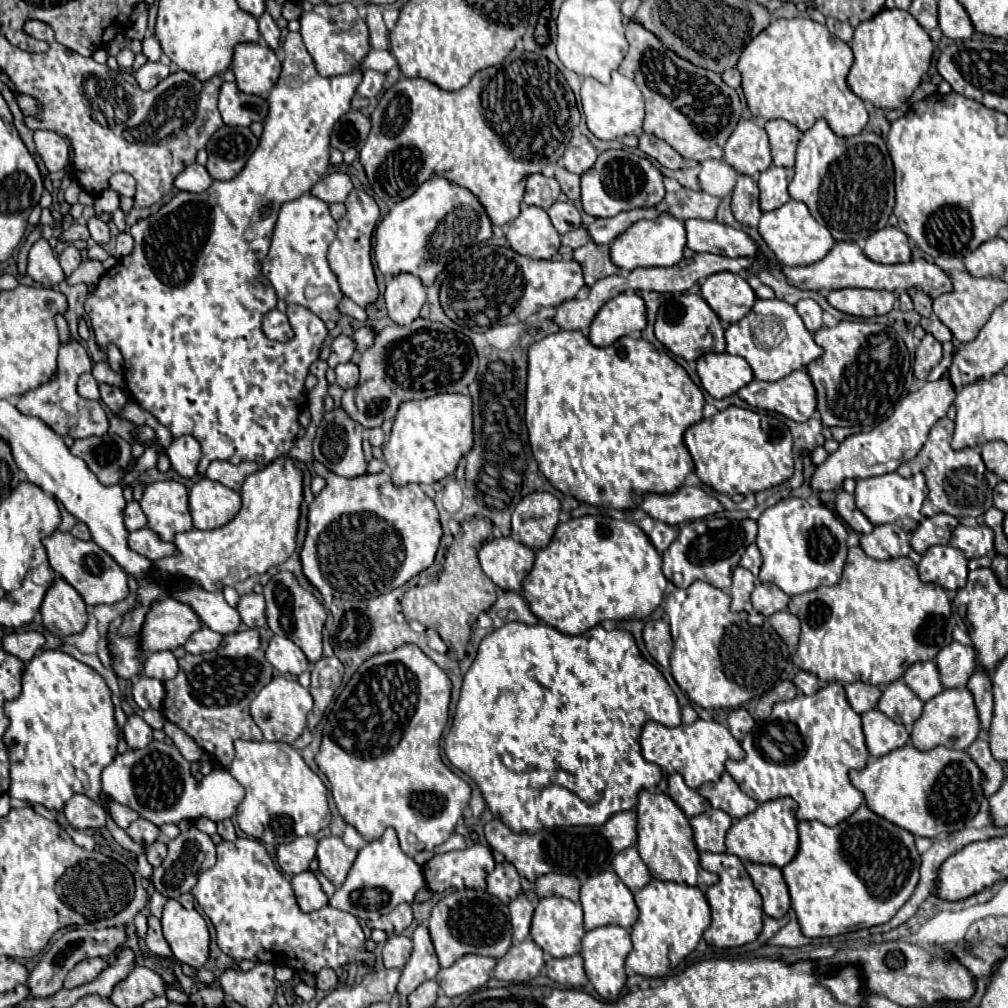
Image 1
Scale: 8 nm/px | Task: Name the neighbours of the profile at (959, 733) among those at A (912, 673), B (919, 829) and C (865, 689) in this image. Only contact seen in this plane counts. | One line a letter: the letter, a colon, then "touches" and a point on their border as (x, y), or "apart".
A: touches (934, 696)
B: touches (936, 747)
C: apart

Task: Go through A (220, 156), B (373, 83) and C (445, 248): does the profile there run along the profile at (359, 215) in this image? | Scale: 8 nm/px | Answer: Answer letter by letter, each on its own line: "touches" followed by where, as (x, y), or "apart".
A: apart
B: apart
C: touches (373, 233)

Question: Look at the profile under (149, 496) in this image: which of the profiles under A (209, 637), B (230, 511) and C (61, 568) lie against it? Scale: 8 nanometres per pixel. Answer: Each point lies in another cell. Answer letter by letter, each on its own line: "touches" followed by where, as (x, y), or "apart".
A: apart
B: touches (188, 509)
C: apart

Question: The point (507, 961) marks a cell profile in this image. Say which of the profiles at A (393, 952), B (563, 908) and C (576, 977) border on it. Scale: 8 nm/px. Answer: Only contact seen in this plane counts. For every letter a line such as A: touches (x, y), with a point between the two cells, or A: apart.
A: apart
B: touches (538, 945)
C: touches (544, 963)

